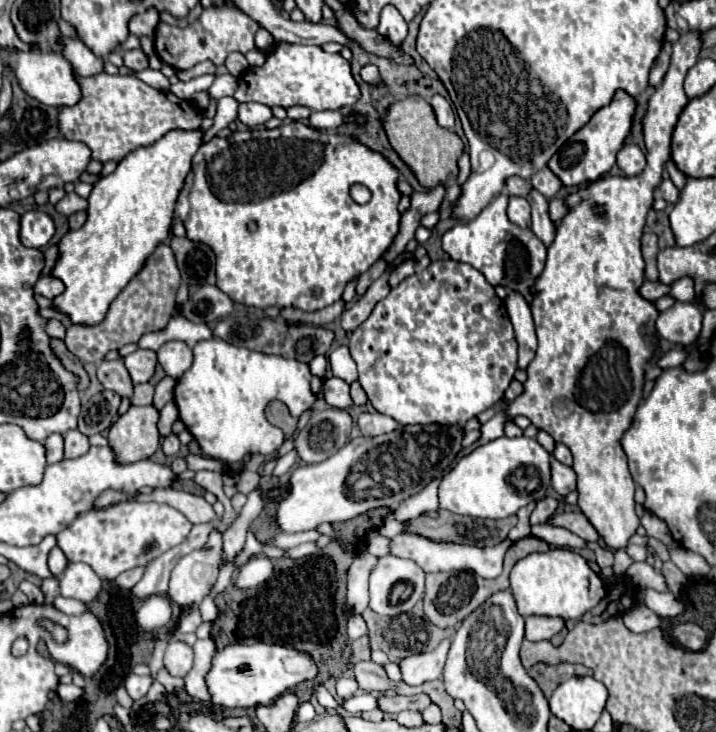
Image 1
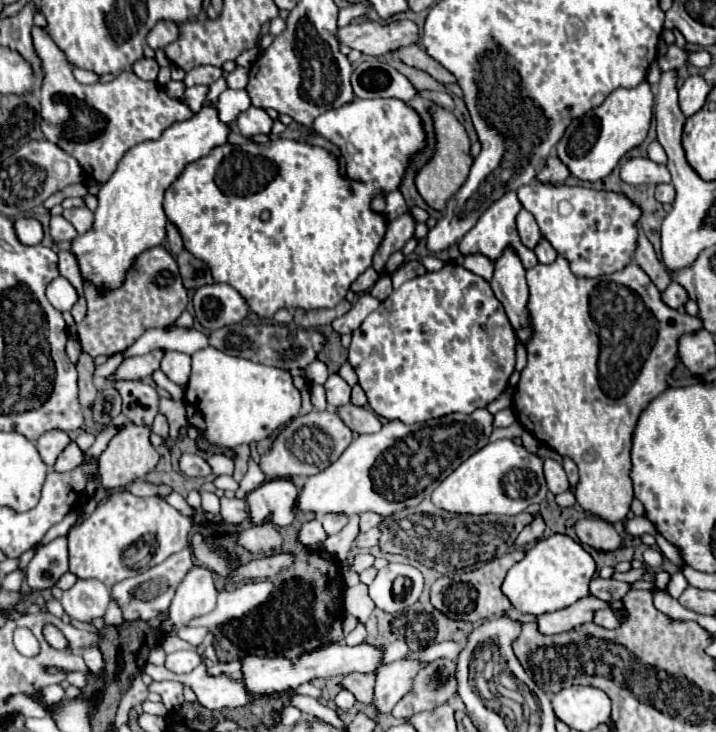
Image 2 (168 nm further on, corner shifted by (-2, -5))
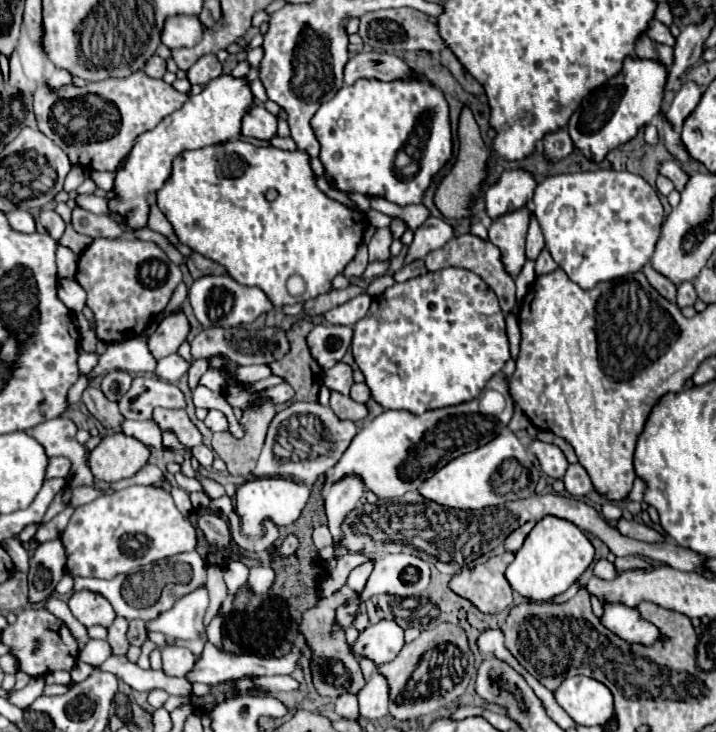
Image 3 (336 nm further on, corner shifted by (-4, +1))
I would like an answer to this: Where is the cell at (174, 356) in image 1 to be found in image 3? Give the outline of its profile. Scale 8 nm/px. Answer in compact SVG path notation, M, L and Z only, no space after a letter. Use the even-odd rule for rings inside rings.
M172 353L172 355L168 355L168 357L164 357L164 359L158 361L154 373L156 373L160 379L172 383L172 381L178 381L188 369L190 369L190 363L184 361L178 353Z

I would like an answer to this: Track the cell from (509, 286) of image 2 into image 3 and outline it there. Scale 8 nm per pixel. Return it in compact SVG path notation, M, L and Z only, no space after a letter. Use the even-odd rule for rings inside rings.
M526 205L510 211L510 215L502 215L502 219L494 219L488 229L488 239L502 251L502 261L510 275L518 275L526 261L524 241L530 217L532 209Z

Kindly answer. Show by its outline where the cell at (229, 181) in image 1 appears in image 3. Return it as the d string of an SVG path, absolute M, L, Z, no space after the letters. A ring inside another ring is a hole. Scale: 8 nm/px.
M242 139L180 153L174 159L172 175L164 187L156 191L156 203L172 223L172 229L182 245L188 245L192 251L224 265L230 277L238 283L260 287L276 309L290 303L304 303L306 299L330 291L330 281L354 259L356 249L362 243L362 233L368 225L364 213L328 199L316 187L308 153L290 153L276 147L254 147ZM268 189L278 191L274 201L266 199ZM292 275L302 275L306 283L306 291L300 297L288 295L286 281Z

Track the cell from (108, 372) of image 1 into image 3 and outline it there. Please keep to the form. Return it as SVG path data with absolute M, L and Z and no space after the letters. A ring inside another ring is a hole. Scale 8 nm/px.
M136 377L118 405L126 419L142 421L152 419L154 407L186 409L186 397L176 385L168 381L156 377Z

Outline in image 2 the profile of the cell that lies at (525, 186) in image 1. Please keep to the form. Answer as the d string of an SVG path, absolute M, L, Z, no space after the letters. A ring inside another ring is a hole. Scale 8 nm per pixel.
M538 181L522 185L516 195L522 207L536 217L542 237L570 261L570 267L578 277L614 273L632 261L636 249L634 223L640 217L640 209L624 195L584 187L544 185Z

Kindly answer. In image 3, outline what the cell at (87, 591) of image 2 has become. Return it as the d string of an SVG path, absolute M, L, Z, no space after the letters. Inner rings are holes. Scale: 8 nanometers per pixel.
M76 591L76 593L72 593L68 605L70 605L72 615L84 627L102 625L102 627L108 629L112 625L112 621L116 619L116 613L110 607L108 599L104 599L98 593L92 593L92 591Z

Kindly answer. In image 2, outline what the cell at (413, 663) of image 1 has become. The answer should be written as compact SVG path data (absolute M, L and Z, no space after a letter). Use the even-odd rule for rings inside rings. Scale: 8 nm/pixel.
M400 659L390 665L384 665L376 673L376 699L374 705L382 713L390 713L392 707L412 689L412 677L420 671L420 665L428 665L420 659Z

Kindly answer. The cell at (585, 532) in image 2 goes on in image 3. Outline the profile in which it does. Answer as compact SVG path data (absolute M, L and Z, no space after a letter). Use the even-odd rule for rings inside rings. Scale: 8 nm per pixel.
M620 519L618 521L618 529L620 529L622 535L628 535L628 537L638 539L638 541L646 541L646 543L662 543L664 541L664 537L656 529L644 525L644 523Z

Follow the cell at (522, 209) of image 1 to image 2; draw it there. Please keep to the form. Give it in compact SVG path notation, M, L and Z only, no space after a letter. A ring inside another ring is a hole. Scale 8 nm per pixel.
M522 209L516 217L516 227L518 227L518 233L520 233L520 241L534 249L536 243L540 241L540 229L536 225L536 219L532 217L532 213L528 213L526 209Z

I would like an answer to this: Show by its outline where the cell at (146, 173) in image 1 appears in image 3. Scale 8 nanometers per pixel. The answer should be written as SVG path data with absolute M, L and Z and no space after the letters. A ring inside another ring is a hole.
M222 73L204 85L202 93L190 95L188 101L174 113L170 113L158 127L142 133L132 147L128 161L118 171L114 181L114 191L118 199L110 201L110 213L118 211L126 217L126 225L132 229L146 227L148 221L148 197L156 193L164 181L170 177L172 159L188 149L202 149L206 145L226 143L240 137L240 123L246 111L254 105L254 95L246 77L232 77Z

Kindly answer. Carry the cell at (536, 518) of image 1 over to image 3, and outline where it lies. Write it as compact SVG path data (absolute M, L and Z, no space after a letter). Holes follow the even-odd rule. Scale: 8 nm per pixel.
M530 521L530 523L524 523L522 527L518 527L518 531L512 531L512 533L504 539L504 549L510 551L510 553L516 553L516 551L522 547L522 543L524 543L524 539L526 539L526 535L530 533L532 527L534 527L534 523Z

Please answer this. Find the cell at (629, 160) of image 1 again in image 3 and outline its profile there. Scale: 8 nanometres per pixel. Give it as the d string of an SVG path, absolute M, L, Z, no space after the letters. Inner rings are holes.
M664 161L660 167L660 173L666 175L674 183L676 191L684 191L688 175L686 175L686 171L682 171L682 165L678 161Z

